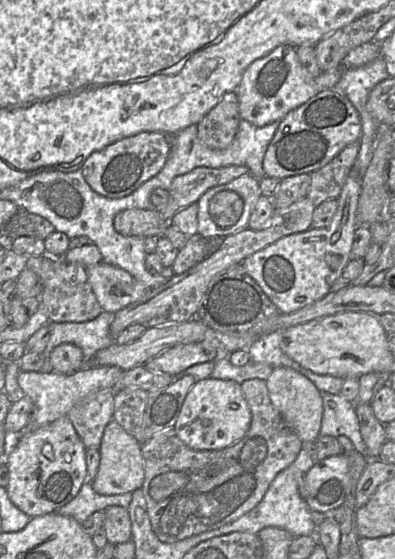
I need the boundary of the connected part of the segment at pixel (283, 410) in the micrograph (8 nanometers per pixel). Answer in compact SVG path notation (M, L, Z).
M289 367L273 368L265 382L269 398L286 424L302 442L315 442L320 434L323 418L323 401L317 387L308 378Z

